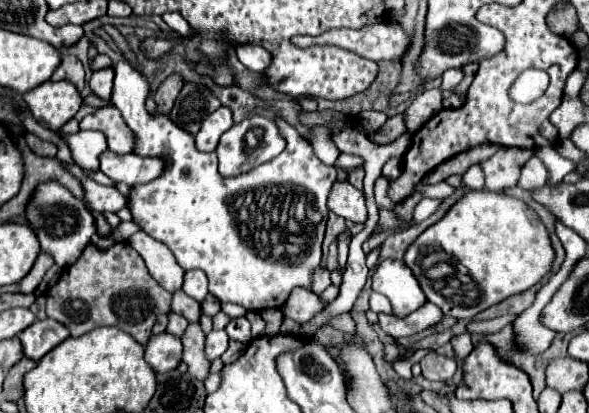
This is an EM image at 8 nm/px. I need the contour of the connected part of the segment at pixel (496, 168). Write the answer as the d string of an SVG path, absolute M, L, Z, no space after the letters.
M501 148L491 158L479 162L485 178L487 188L501 192L503 188L515 186L519 178L519 168L533 156L533 150L523 148Z

